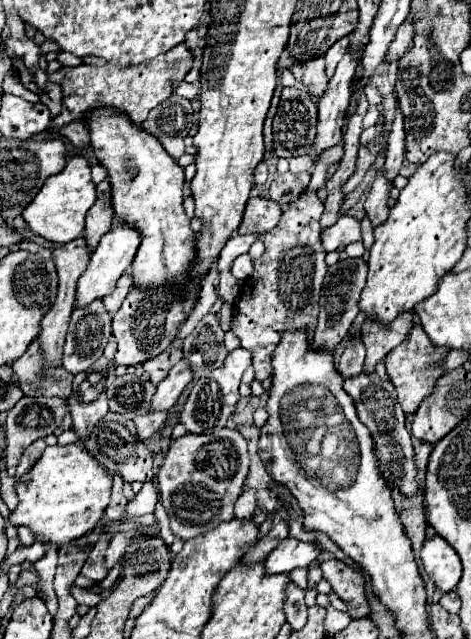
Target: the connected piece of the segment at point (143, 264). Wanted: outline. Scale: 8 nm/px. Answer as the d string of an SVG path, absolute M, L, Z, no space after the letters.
M97 107L85 117L85 123L89 127L91 147L99 163L107 169L115 213L121 219L125 219L125 223L141 231L141 247L131 265L133 267L131 275L135 277L135 285L145 289L145 287L159 287L165 283L185 283L185 275L189 273L189 267L193 265L193 259L195 259L195 247L193 247L195 233L189 225L191 219L185 215L185 209L183 209L183 183L185 183L183 167L177 165L177 161L163 149L157 137L133 125L121 109Z

